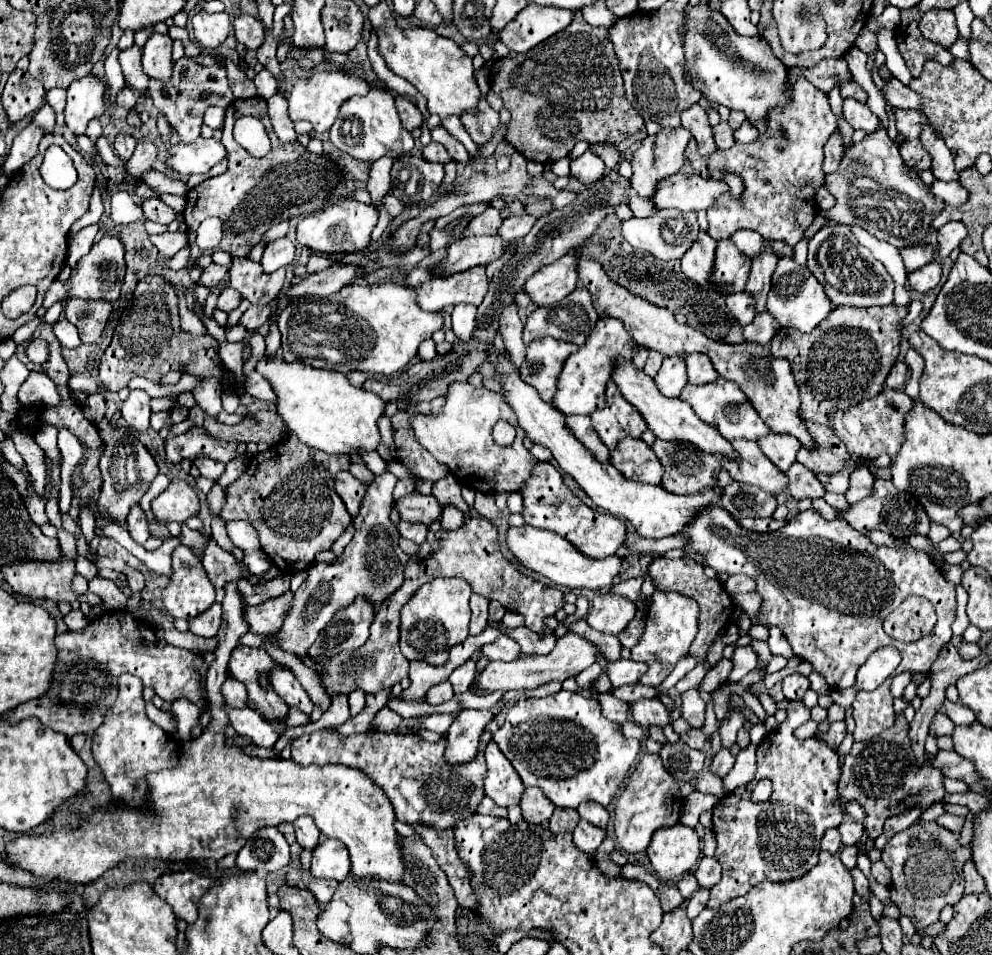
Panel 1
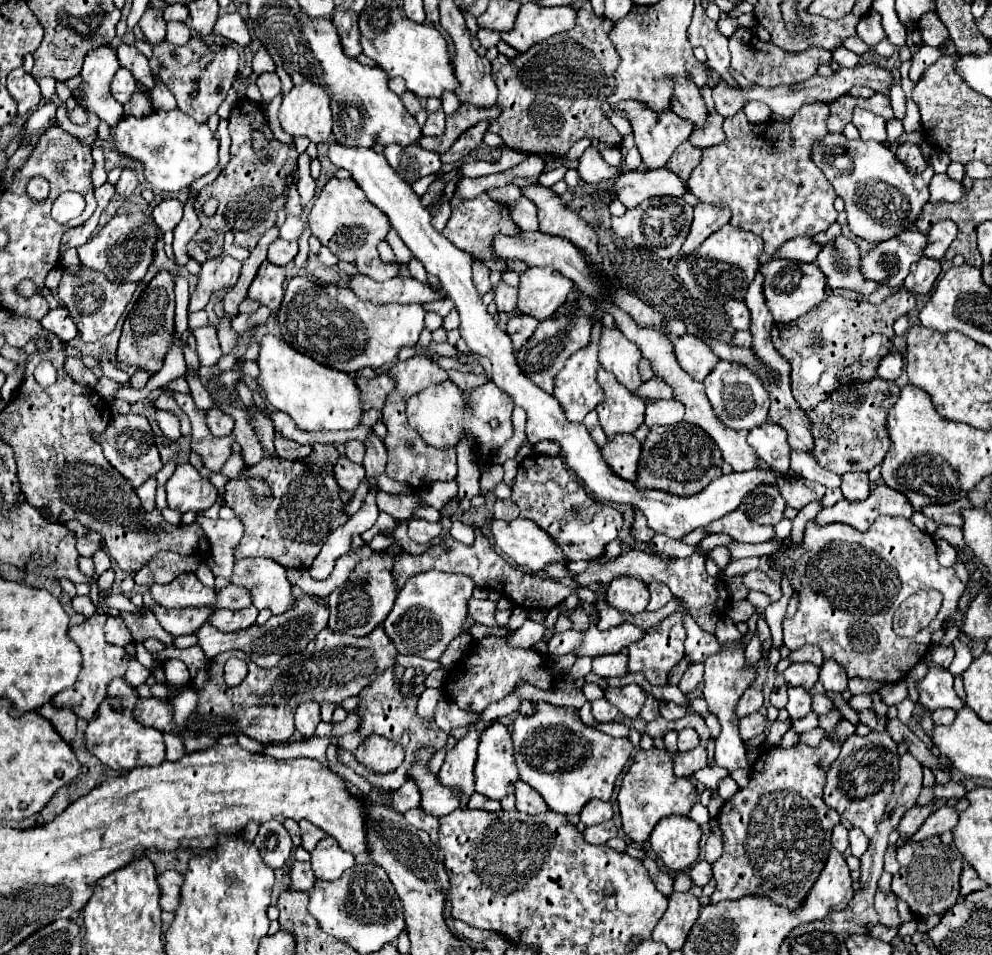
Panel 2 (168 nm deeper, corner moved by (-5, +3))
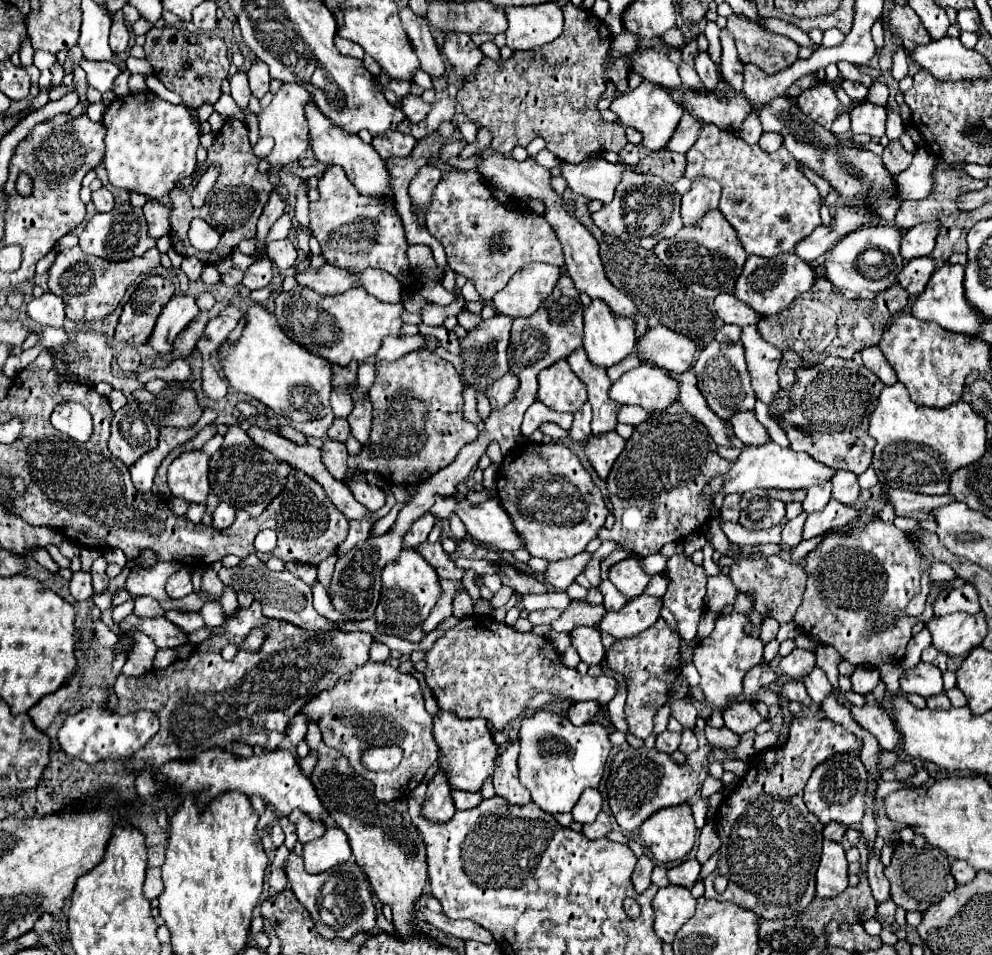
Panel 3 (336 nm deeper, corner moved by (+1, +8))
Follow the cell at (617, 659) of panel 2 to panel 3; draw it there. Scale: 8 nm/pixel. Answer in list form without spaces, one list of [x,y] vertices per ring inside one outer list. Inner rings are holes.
[[[574,627],[570,631],[570,641],[580,659],[588,665],[598,665],[606,653],[600,643],[600,631],[596,627]]]

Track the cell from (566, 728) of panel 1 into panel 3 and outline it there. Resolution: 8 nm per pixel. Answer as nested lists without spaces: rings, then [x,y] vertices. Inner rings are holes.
[[[544,709],[522,719],[520,727],[520,783],[530,791],[532,803],[550,815],[572,811],[586,787],[598,787],[606,759],[612,751],[608,729],[600,723],[572,725],[556,711]]]

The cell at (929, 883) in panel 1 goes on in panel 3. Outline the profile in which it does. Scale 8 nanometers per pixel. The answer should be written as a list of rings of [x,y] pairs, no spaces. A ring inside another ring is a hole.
[[[900,843],[896,845],[894,857],[890,867],[884,869],[884,875],[888,877],[892,885],[892,899],[898,907],[906,911],[920,911],[924,913],[932,903],[938,903],[946,893],[956,889],[956,881],[950,873],[948,857],[936,849],[936,847],[924,847],[916,849],[912,843]]]

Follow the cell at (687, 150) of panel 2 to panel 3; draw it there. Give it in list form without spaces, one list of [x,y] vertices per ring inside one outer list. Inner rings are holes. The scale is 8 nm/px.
[[[654,151],[648,153],[638,165],[636,169],[640,169],[642,173],[652,173],[662,177],[668,183],[678,181],[684,175],[686,169],[686,157],[680,153],[670,153],[670,151]]]

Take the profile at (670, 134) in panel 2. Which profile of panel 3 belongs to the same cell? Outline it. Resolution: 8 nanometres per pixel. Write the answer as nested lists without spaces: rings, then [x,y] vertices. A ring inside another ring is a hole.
[[[642,79],[642,83],[636,89],[626,91],[622,97],[614,99],[610,109],[618,115],[620,123],[624,127],[634,127],[644,135],[642,145],[648,147],[650,151],[660,151],[664,149],[664,145],[668,143],[668,139],[672,137],[676,123],[680,121],[684,109],[670,97],[668,89],[660,89],[660,85],[652,85],[652,81]]]

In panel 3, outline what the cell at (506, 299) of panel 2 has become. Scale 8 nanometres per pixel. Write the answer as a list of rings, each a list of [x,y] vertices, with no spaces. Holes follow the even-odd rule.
[[[476,171],[442,173],[428,205],[426,229],[444,245],[448,265],[474,281],[484,301],[492,301],[508,279],[526,263],[540,261],[556,267],[564,265],[562,247],[552,225],[544,221],[542,215],[524,211],[514,197],[500,193],[500,189],[492,189]]]

